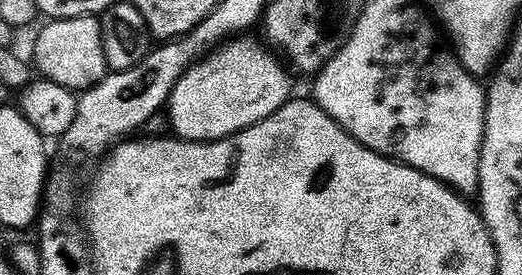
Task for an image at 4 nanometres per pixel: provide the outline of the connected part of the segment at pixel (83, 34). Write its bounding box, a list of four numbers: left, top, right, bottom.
[33,16,109,91]

